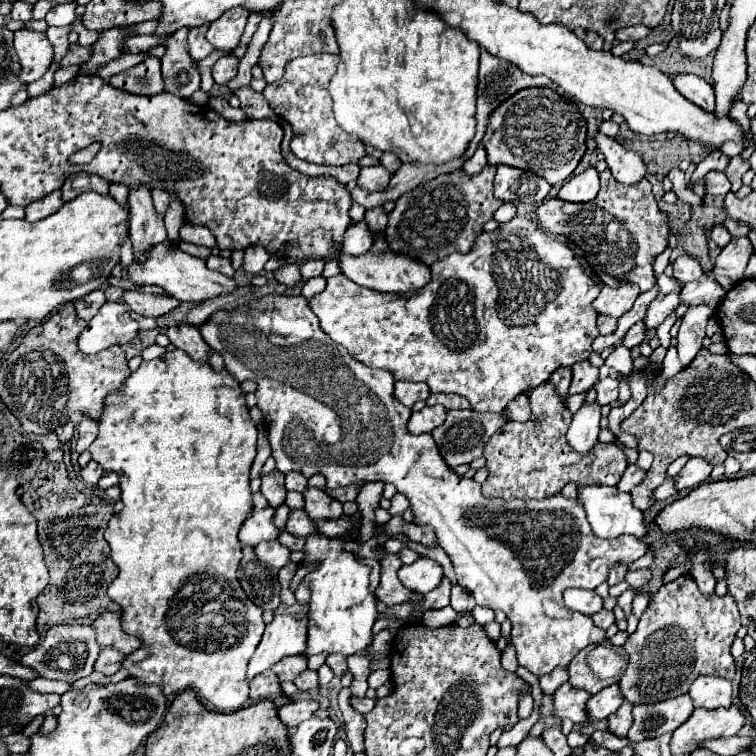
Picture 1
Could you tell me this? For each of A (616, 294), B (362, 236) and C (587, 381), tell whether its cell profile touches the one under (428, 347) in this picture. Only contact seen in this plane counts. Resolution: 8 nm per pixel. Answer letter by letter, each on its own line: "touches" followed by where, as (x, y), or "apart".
A: touches (594, 299)
B: apart
C: touches (579, 361)

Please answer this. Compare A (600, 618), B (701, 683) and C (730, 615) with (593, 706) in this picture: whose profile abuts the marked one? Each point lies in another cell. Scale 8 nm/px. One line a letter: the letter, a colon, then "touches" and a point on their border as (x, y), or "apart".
A: apart
B: apart
C: touches (620, 692)

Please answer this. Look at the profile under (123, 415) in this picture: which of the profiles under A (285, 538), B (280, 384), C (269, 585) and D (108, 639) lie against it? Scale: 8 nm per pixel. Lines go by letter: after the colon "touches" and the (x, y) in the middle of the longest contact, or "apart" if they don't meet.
A: apart
B: touches (232, 375)
C: touches (244, 591)
D: touches (129, 634)

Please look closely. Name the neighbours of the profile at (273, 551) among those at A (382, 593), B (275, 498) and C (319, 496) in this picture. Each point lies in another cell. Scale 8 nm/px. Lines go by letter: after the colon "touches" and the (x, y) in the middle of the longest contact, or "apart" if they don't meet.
A: apart
B: apart
C: apart

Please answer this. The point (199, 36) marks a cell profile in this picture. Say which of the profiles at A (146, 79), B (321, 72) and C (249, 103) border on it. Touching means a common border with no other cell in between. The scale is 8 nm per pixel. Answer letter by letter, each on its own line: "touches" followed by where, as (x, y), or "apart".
A: apart
B: apart
C: apart

